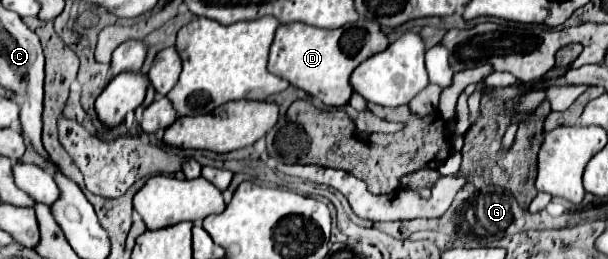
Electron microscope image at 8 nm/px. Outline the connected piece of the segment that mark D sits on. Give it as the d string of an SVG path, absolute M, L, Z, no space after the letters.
M359 19L351 25L333 31L309 27L305 23L279 25L269 53L269 71L279 77L285 77L291 85L321 99L327 107L341 107L347 105L353 93L351 73L365 59L385 51L387 47L389 39L381 31L381 27L367 19Z

